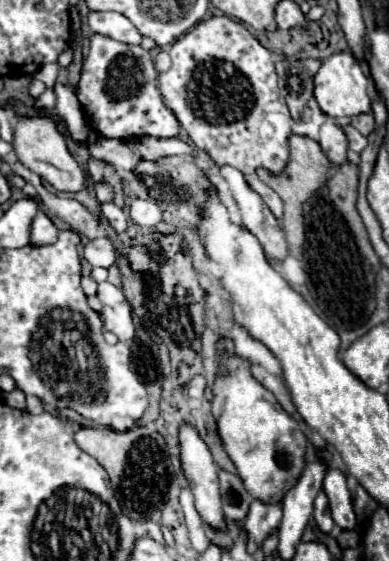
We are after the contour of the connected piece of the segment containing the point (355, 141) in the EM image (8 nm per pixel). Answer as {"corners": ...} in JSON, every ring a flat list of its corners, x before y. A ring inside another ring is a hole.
{"corners":[[344,125,344,131,346,131,346,135,348,135,348,141,350,141,350,149,352,149,352,151,360,153,360,151,368,145,366,137,364,137,362,133,358,133,352,125]]}

